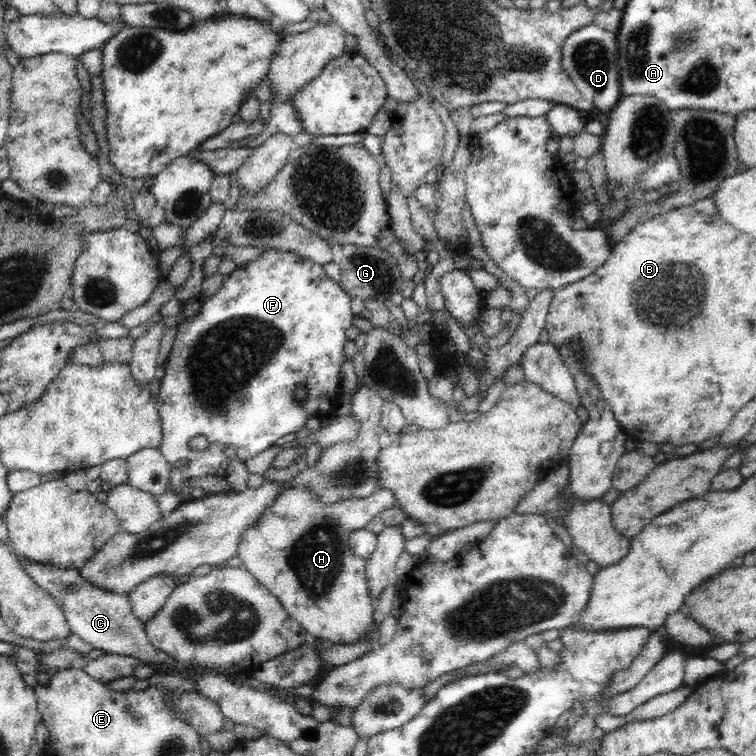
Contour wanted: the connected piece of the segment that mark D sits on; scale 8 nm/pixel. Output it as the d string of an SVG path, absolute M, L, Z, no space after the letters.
M594 23L572 32L562 47L561 65L564 72L582 96L590 100L600 112L611 112L623 96L618 56L617 33L608 32Z

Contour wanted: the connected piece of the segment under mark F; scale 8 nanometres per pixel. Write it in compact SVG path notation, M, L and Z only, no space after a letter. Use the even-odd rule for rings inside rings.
M270 249L262 252L260 256L248 260L240 267L236 267L229 275L225 276L224 282L217 292L209 297L203 298L204 304L200 308L200 312L196 312L194 316L186 318L177 324L175 338L172 340L172 350L168 359L164 363L165 374L162 378L160 389L154 403L158 409L161 420L161 445L157 448L161 455L164 456L168 464L176 464L178 460L187 460L187 465L178 467L172 466L169 472L168 484L166 491L178 490L181 488L180 502L186 503L194 500L192 496L192 487L188 480L192 478L202 478L202 476L216 475L226 476L226 470L230 466L230 458L224 455L226 446L234 446L236 448L236 456L240 462L246 464L246 460L254 458L256 454L260 454L263 450L268 450L276 444L278 438L286 436L286 434L294 434L298 430L302 430L306 426L306 420L309 418L319 418L332 414L338 406L340 395L340 367L349 360L344 354L344 343L346 342L346 328L352 326L352 319L356 316L352 314L350 303L352 295L342 291L340 285L330 279L322 269L322 265L312 262L310 259L298 256L294 251L283 251L278 249ZM298 388L306 388L306 399L300 403L294 392ZM196 436L206 436L209 449L205 451L195 451L190 448L190 440Z

